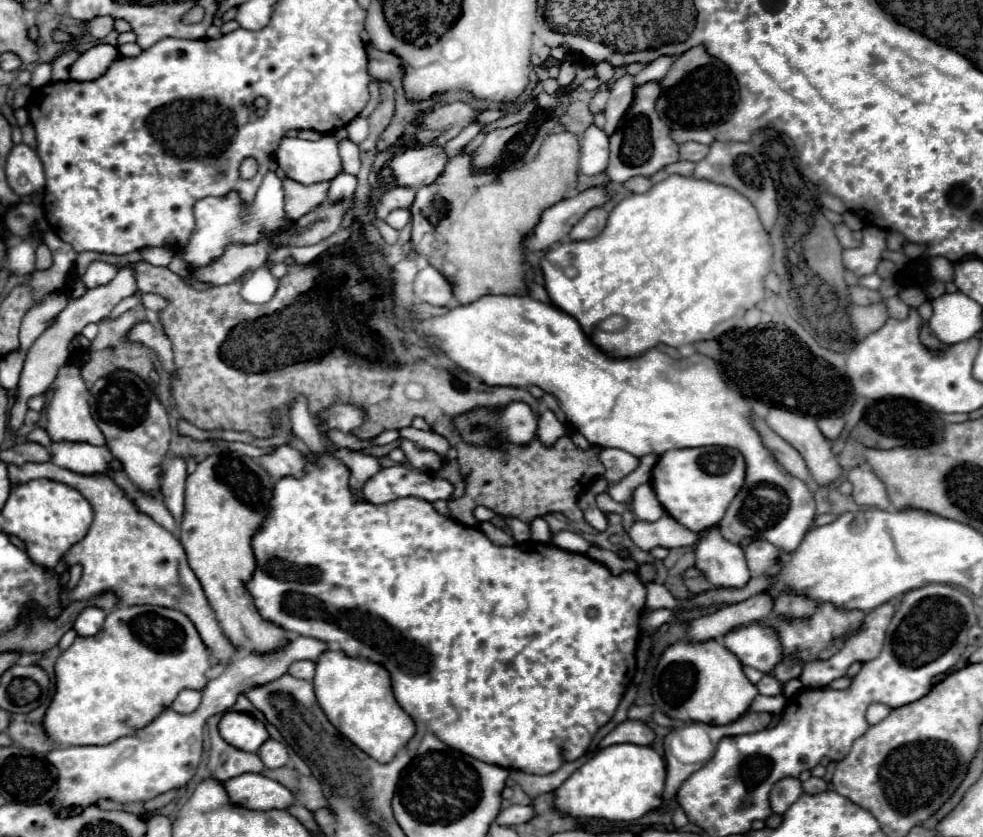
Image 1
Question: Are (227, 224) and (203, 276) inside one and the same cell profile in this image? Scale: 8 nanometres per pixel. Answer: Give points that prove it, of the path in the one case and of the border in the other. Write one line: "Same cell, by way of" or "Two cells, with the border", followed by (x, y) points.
Two cells, with the border (192, 269), (198, 269), (199, 266), (207, 266), (209, 262), (220, 258), (220, 255), (223, 255), (227, 246), (241, 242)

